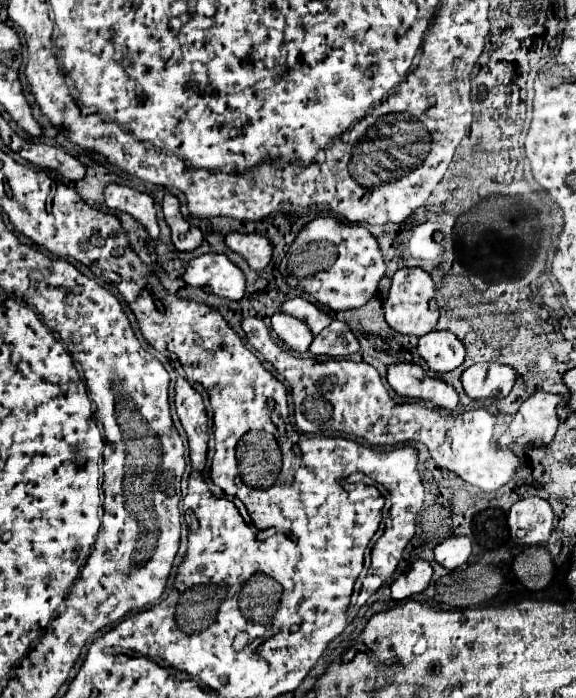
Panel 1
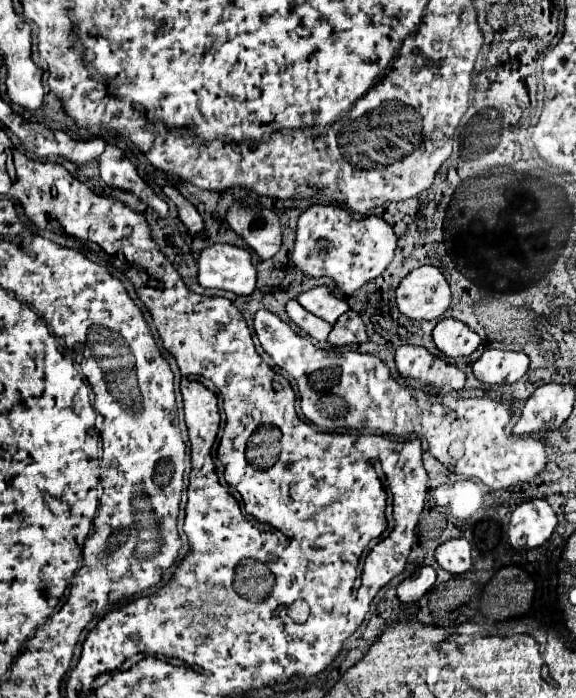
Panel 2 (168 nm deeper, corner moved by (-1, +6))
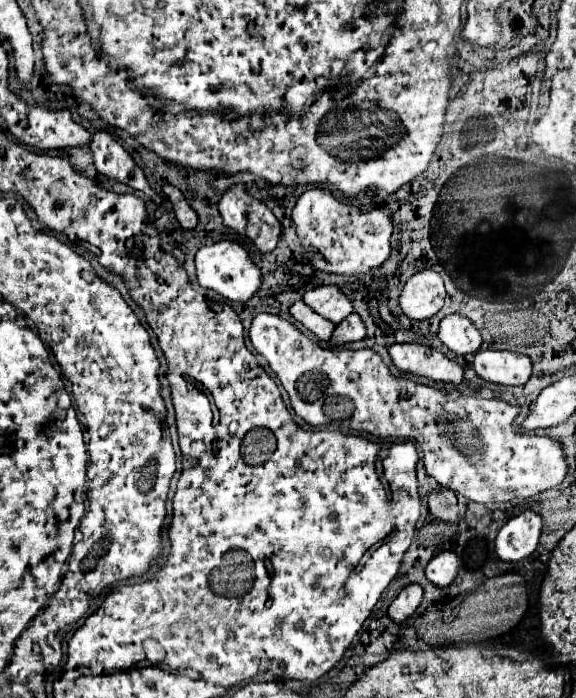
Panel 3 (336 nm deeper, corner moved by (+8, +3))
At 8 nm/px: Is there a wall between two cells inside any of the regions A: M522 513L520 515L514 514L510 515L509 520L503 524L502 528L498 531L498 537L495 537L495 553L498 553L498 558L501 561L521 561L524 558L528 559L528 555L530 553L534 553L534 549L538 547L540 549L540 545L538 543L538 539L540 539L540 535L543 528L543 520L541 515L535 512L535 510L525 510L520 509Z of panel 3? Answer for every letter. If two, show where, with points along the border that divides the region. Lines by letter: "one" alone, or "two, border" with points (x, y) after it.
A: one

